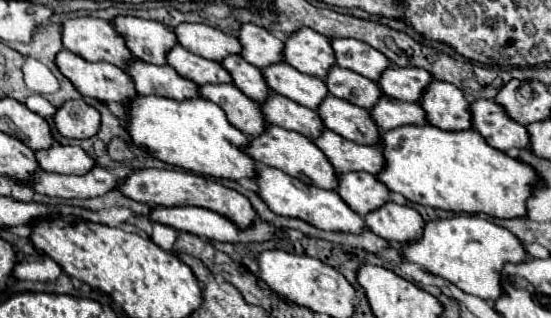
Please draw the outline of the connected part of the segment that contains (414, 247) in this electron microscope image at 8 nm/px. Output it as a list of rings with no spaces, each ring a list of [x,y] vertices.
[[[459,215],[453,219],[437,219],[425,225],[423,237],[403,249],[403,257],[423,265],[429,273],[447,279],[469,295],[497,301],[503,291],[501,275],[507,263],[523,263],[529,259],[525,245],[505,227],[485,221],[479,215]]]

